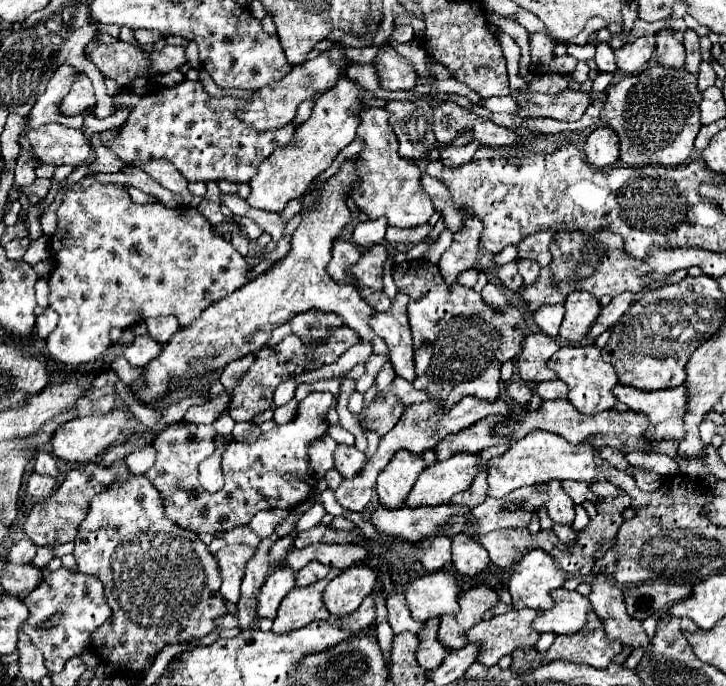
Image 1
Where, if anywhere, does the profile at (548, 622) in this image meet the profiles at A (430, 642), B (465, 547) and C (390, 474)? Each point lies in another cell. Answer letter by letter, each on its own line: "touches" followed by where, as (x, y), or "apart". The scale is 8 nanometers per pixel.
A: apart
B: apart
C: apart

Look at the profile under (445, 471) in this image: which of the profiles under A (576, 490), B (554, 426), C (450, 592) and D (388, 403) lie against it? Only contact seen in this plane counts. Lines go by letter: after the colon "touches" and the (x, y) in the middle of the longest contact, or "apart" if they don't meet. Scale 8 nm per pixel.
A: apart
B: apart
C: apart
D: apart

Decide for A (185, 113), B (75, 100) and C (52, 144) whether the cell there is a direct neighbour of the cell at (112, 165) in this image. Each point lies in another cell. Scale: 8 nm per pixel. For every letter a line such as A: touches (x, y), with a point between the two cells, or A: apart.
A: touches (116, 155)
B: apart
C: touches (91, 146)

